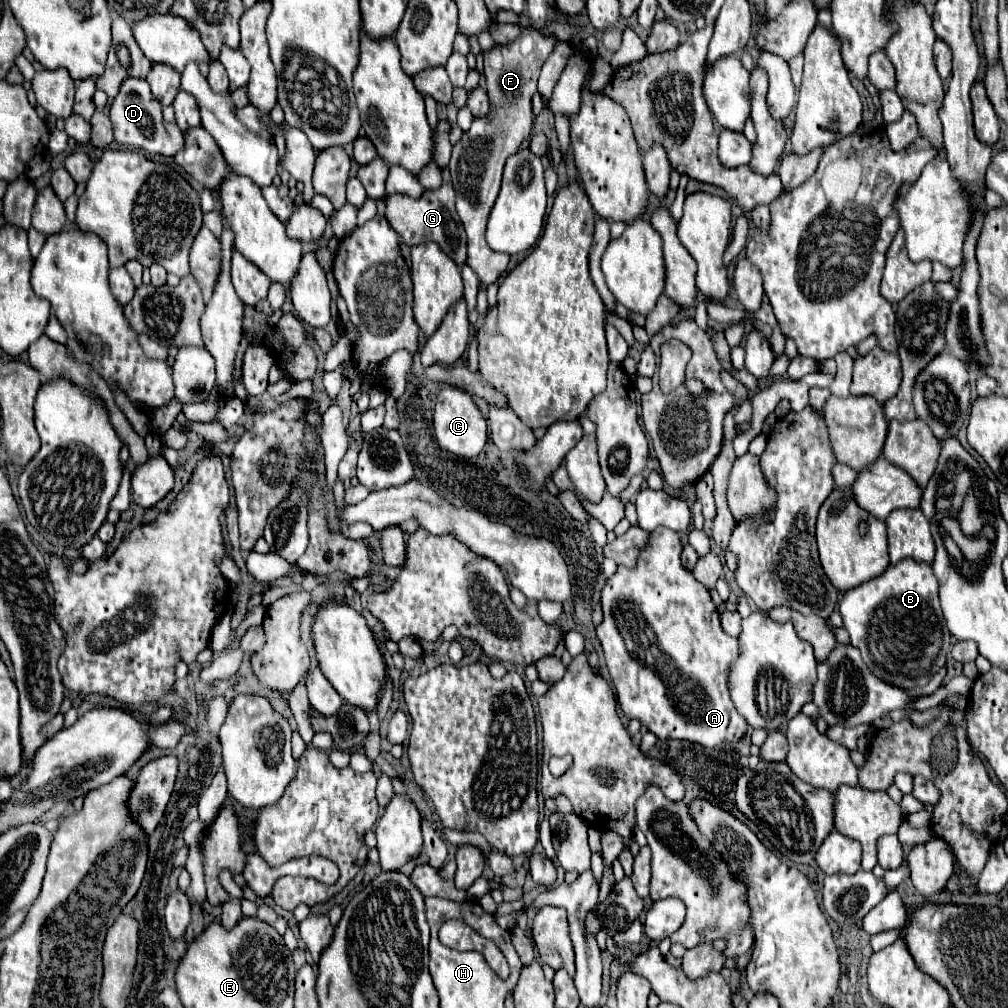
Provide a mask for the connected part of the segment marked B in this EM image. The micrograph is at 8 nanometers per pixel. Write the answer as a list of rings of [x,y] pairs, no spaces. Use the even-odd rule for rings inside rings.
[[[900,560],[898,564],[890,564],[878,578],[846,590],[838,610],[844,618],[844,628],[850,634],[850,644],[862,652],[864,664],[870,668],[870,672],[874,672],[874,676],[878,676],[878,680],[894,684],[902,690],[924,686],[946,664],[950,652],[950,632],[938,604],[938,580],[932,574],[930,564],[916,560]]]

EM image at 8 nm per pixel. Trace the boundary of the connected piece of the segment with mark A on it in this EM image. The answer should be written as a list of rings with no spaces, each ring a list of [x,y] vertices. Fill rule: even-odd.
[[[656,528],[634,570],[618,566],[618,572],[606,582],[602,590],[604,620],[596,634],[604,648],[618,704],[628,720],[638,718],[658,736],[658,740],[678,738],[716,748],[724,742],[738,742],[748,732],[748,724],[734,708],[726,686],[726,668],[738,656],[738,640],[720,628],[718,610],[708,588],[682,564],[680,552],[682,544],[678,534],[666,528]]]

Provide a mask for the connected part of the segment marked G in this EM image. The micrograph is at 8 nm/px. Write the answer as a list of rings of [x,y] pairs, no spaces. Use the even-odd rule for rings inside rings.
[[[448,170],[442,172],[442,186],[438,190],[430,190],[424,192],[422,198],[414,200],[410,196],[404,194],[395,194],[386,197],[386,220],[390,222],[390,226],[400,234],[402,242],[406,246],[418,246],[422,242],[436,242],[444,254],[448,254],[452,260],[456,260],[458,266],[466,264],[466,232],[462,226],[462,220],[456,212],[454,206],[454,188],[450,182],[450,174]]]

